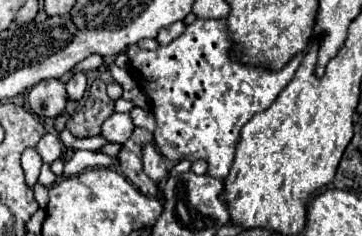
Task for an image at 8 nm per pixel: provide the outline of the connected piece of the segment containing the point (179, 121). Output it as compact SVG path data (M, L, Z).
M196 19L178 39L170 45L160 45L156 51L146 51L138 45L130 45L126 51L130 73L152 103L158 125L154 145L170 161L206 159L208 175L220 179L228 175L234 163L242 127L284 91L304 59L304 53L298 53L282 69L272 71L264 65L232 59L230 51L236 53L236 47L224 19Z

